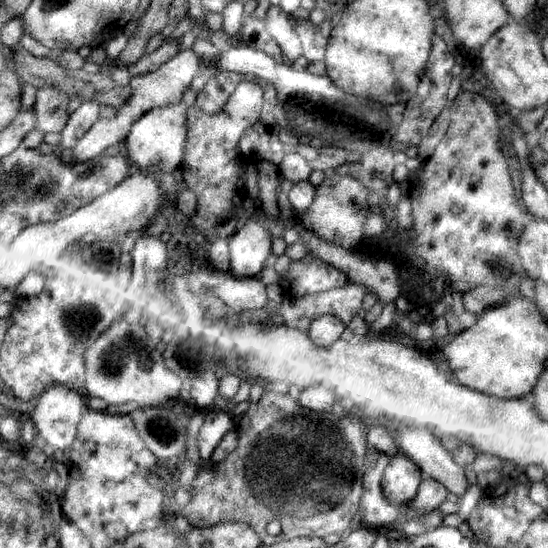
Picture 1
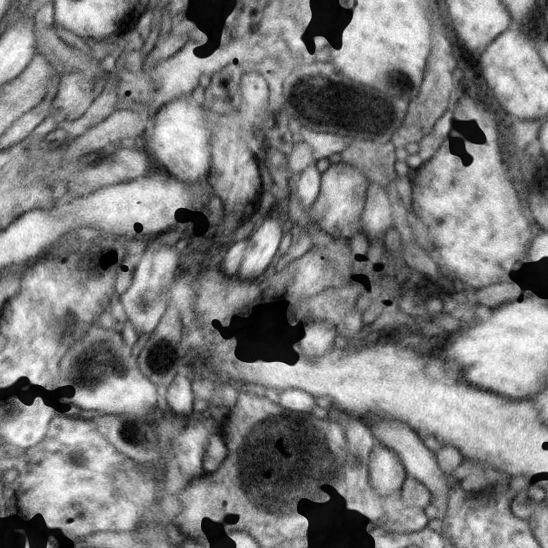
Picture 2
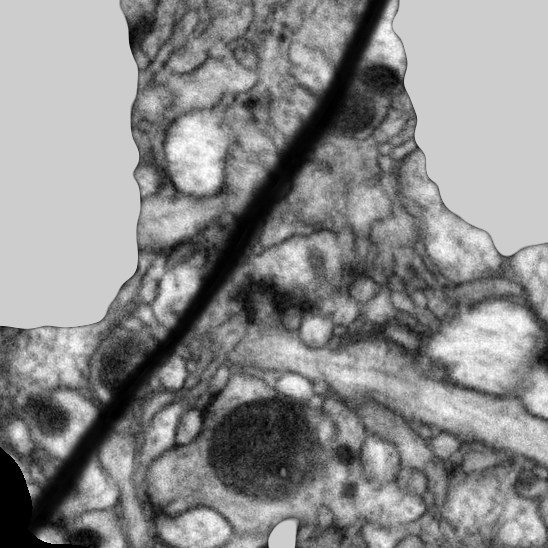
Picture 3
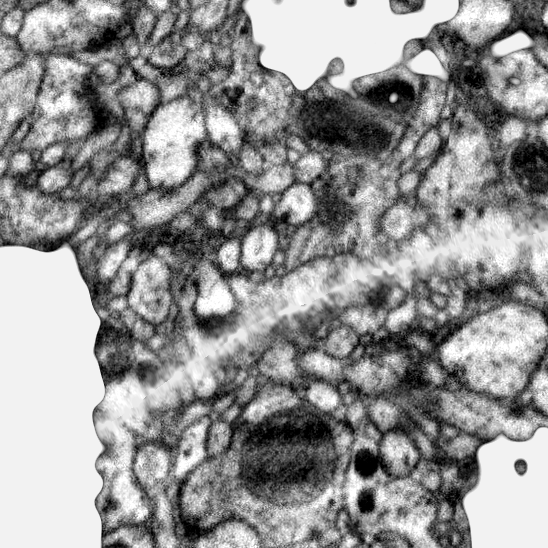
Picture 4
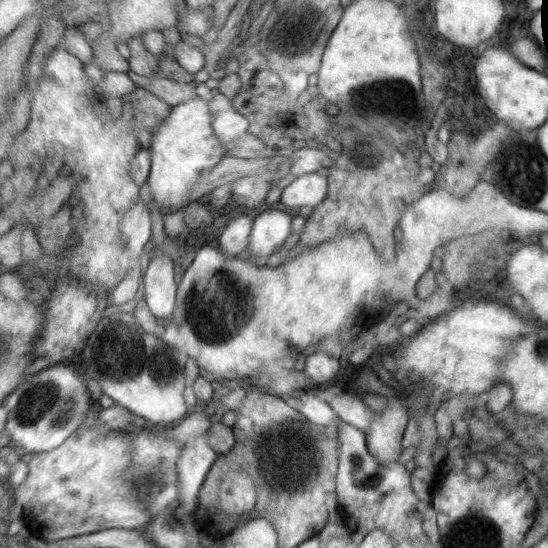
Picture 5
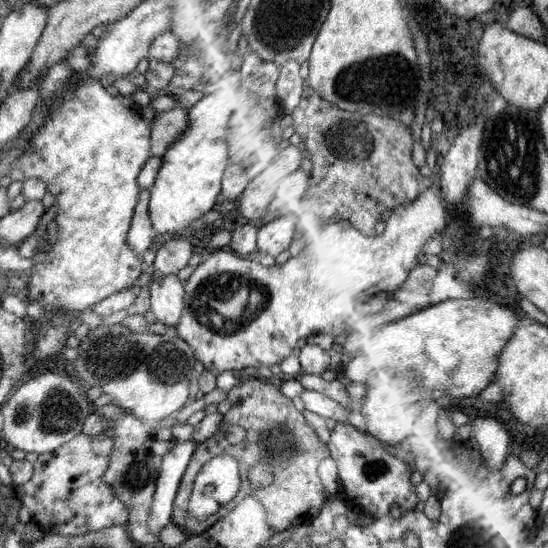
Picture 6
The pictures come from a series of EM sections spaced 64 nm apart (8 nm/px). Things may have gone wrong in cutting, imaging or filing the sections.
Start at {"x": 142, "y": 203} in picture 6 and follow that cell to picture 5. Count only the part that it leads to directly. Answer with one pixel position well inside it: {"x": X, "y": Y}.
{"x": 137, "y": 224}

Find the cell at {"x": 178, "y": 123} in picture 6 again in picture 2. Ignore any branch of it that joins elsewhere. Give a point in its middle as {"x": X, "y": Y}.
{"x": 138, "y": 88}

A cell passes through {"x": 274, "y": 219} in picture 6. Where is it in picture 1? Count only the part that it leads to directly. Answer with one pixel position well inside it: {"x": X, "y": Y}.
{"x": 249, "y": 247}

